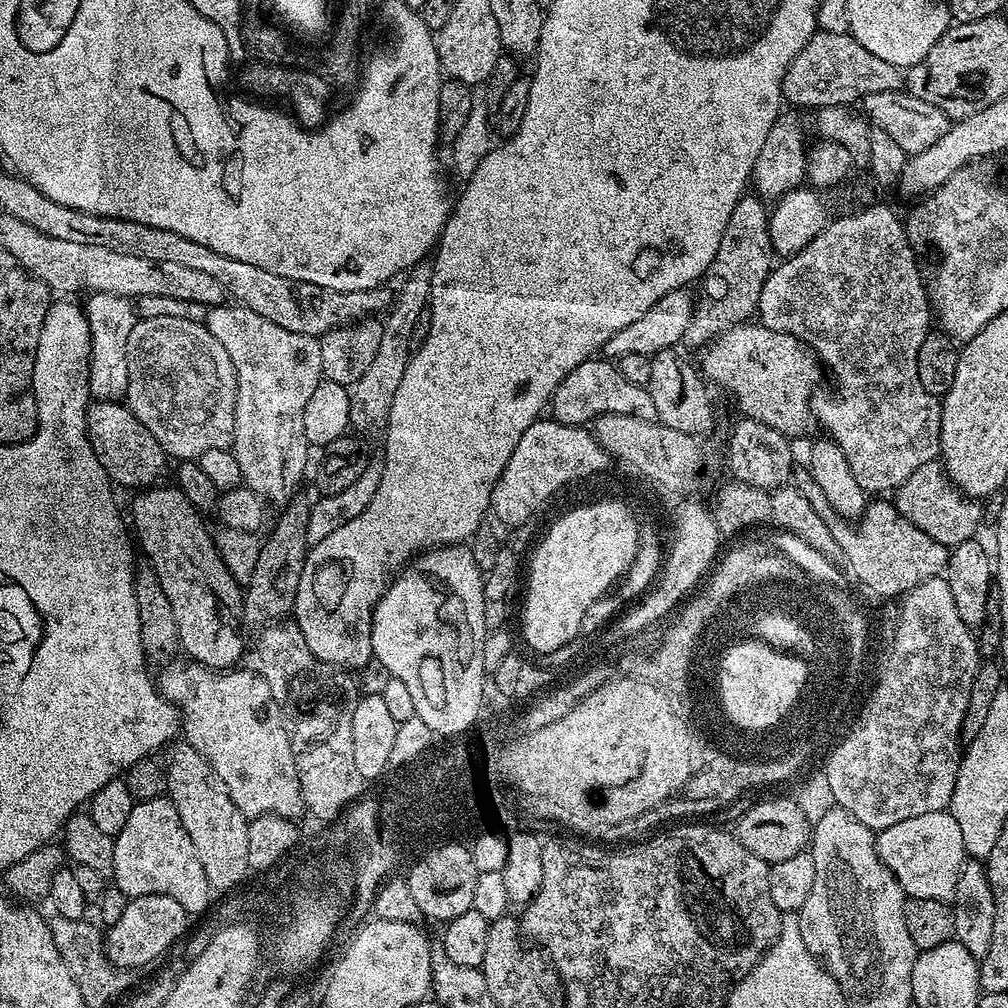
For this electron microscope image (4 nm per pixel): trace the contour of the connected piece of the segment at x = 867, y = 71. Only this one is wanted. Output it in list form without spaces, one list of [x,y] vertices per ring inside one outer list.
[[[817,31],[798,50],[794,62],[784,75],[784,100],[800,108],[843,108],[863,101],[865,96],[879,92],[898,92],[905,87],[906,76],[883,58],[870,54],[862,42],[849,33],[830,34]]]

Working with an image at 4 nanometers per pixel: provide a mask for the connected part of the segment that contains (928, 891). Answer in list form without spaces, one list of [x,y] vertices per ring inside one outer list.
[[[948,810],[934,814],[918,814],[918,818],[906,818],[906,822],[897,822],[889,828],[879,829],[876,837],[876,853],[882,862],[898,878],[905,897],[917,900],[918,898],[934,898],[950,902],[954,898],[954,890],[958,886],[960,867],[966,859],[962,832],[958,828],[955,818]]]

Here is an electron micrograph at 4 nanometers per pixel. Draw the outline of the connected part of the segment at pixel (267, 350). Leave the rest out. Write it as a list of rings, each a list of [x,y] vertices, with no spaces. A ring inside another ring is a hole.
[[[232,302],[209,307],[206,323],[210,334],[222,342],[230,362],[234,362],[236,371],[236,405],[234,406],[234,438],[231,451],[236,453],[238,466],[242,466],[243,487],[254,490],[269,505],[283,506],[293,499],[296,486],[303,482],[304,471],[308,468],[310,443],[304,433],[304,415],[306,402],[314,395],[314,389],[320,385],[324,375],[322,370],[322,350],[315,336],[294,334],[266,322],[262,314],[242,308]]]

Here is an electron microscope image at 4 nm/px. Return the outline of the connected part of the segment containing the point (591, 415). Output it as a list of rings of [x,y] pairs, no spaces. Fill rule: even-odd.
[[[593,358],[574,366],[574,370],[570,370],[570,374],[566,374],[566,378],[562,378],[562,382],[554,390],[550,401],[551,419],[557,420],[559,424],[588,426],[592,421],[606,414],[626,414],[630,418],[656,420],[654,401],[650,399],[648,389],[634,386],[634,382],[629,382],[613,361],[607,358]]]

